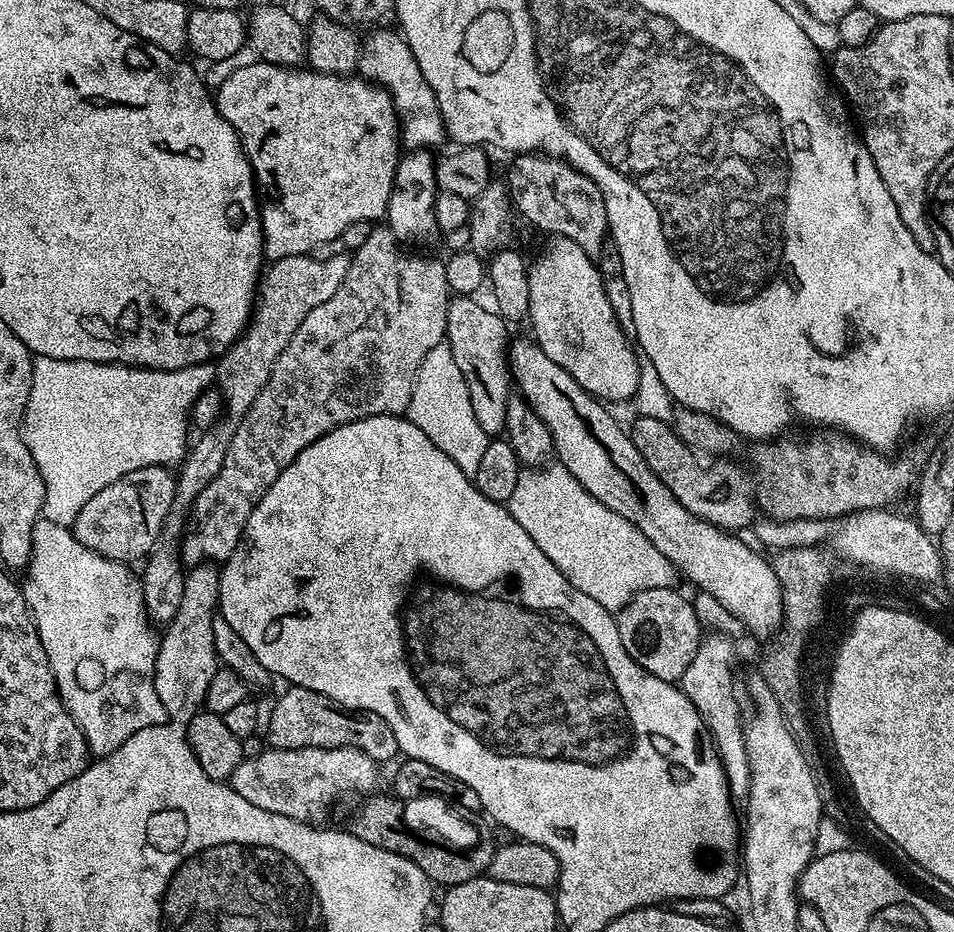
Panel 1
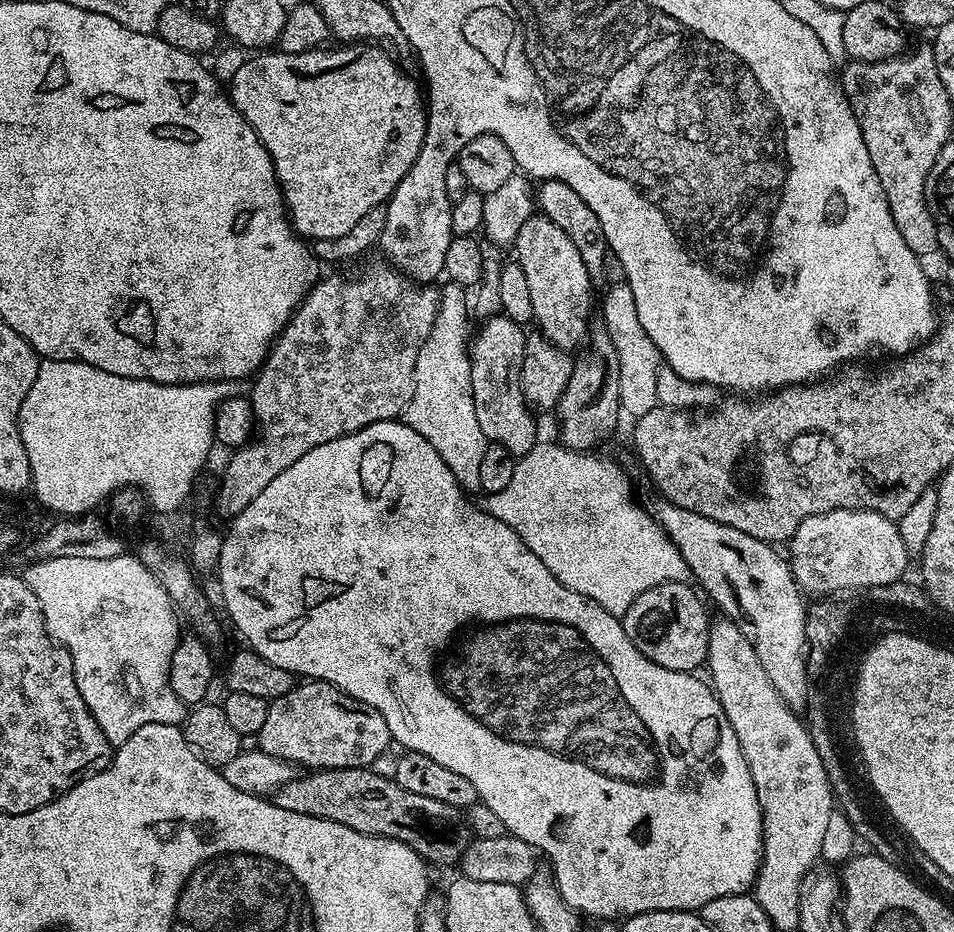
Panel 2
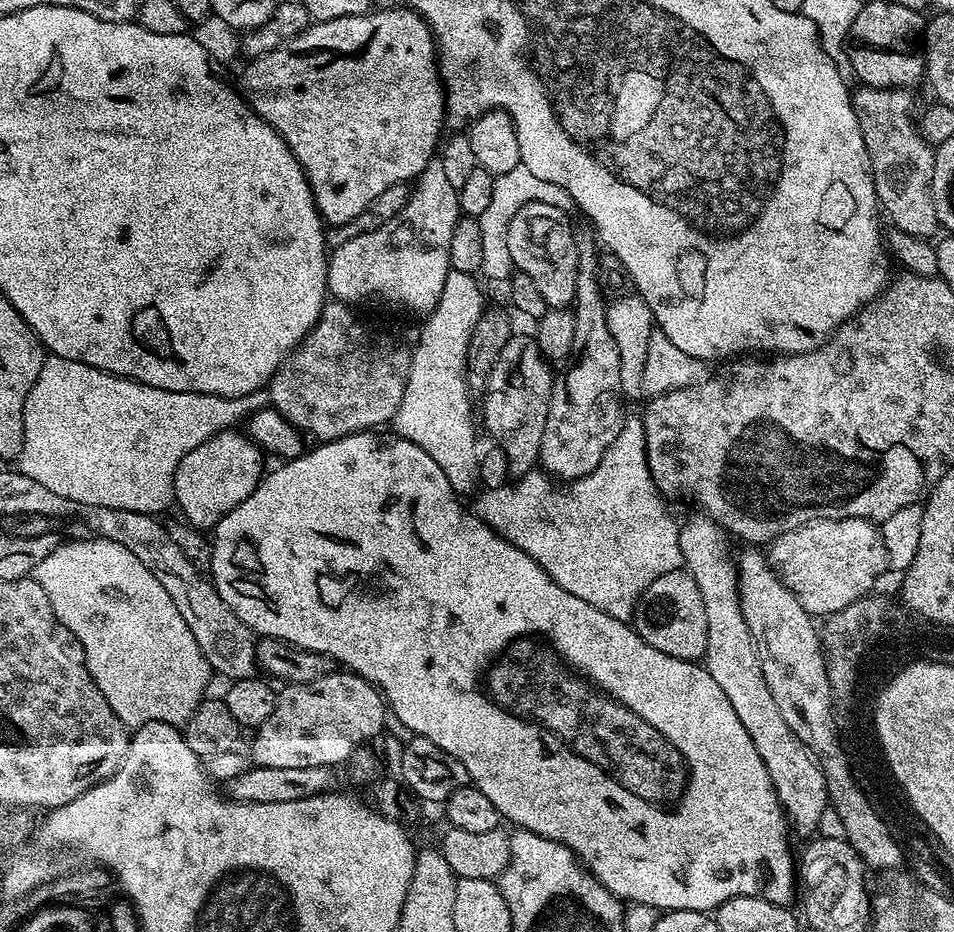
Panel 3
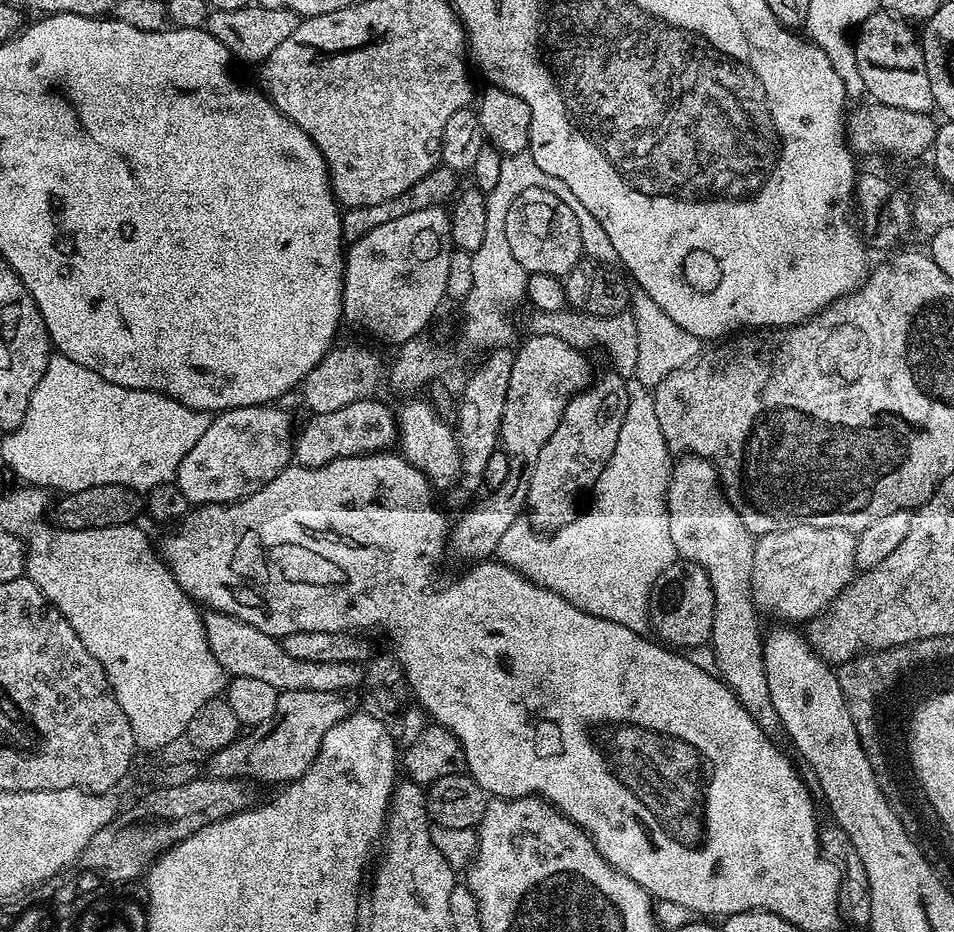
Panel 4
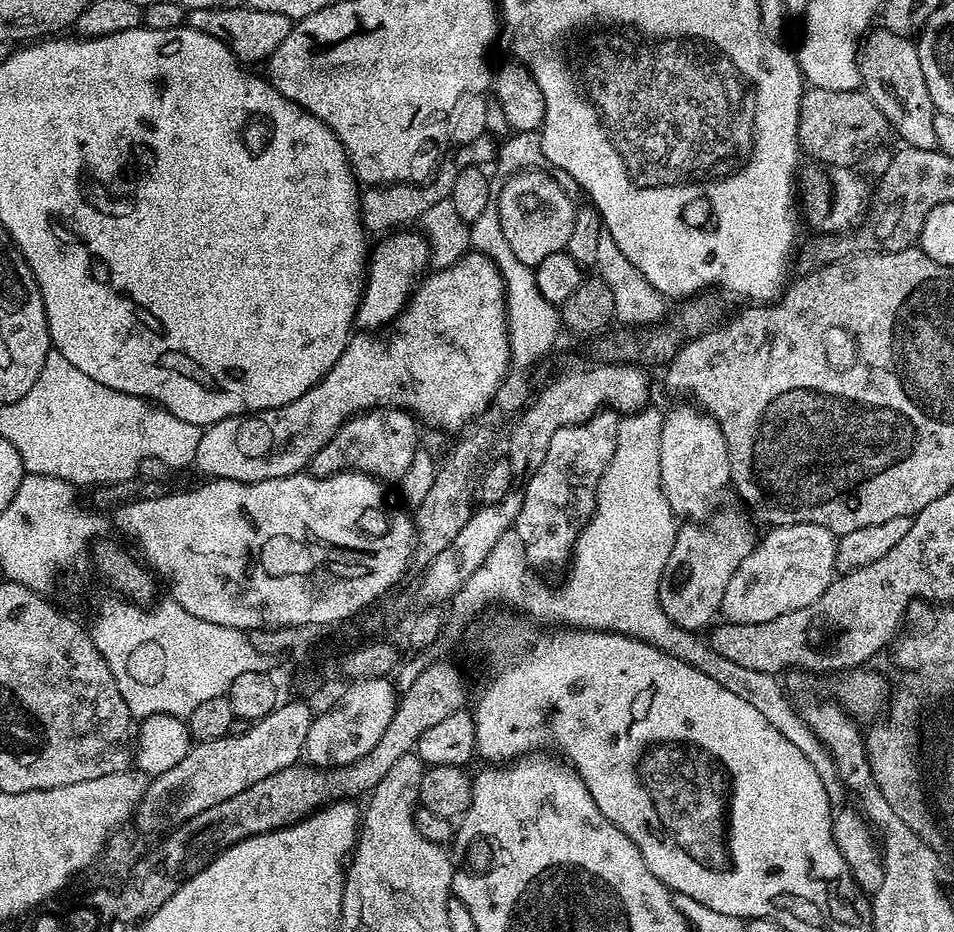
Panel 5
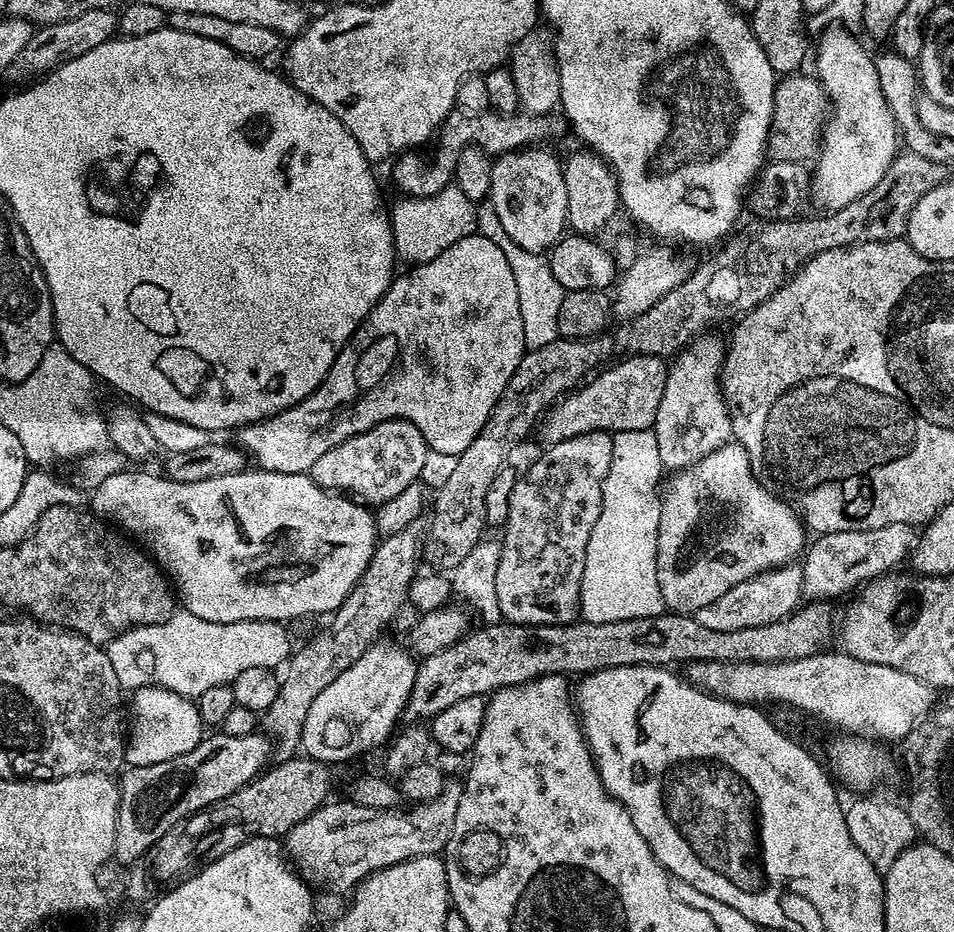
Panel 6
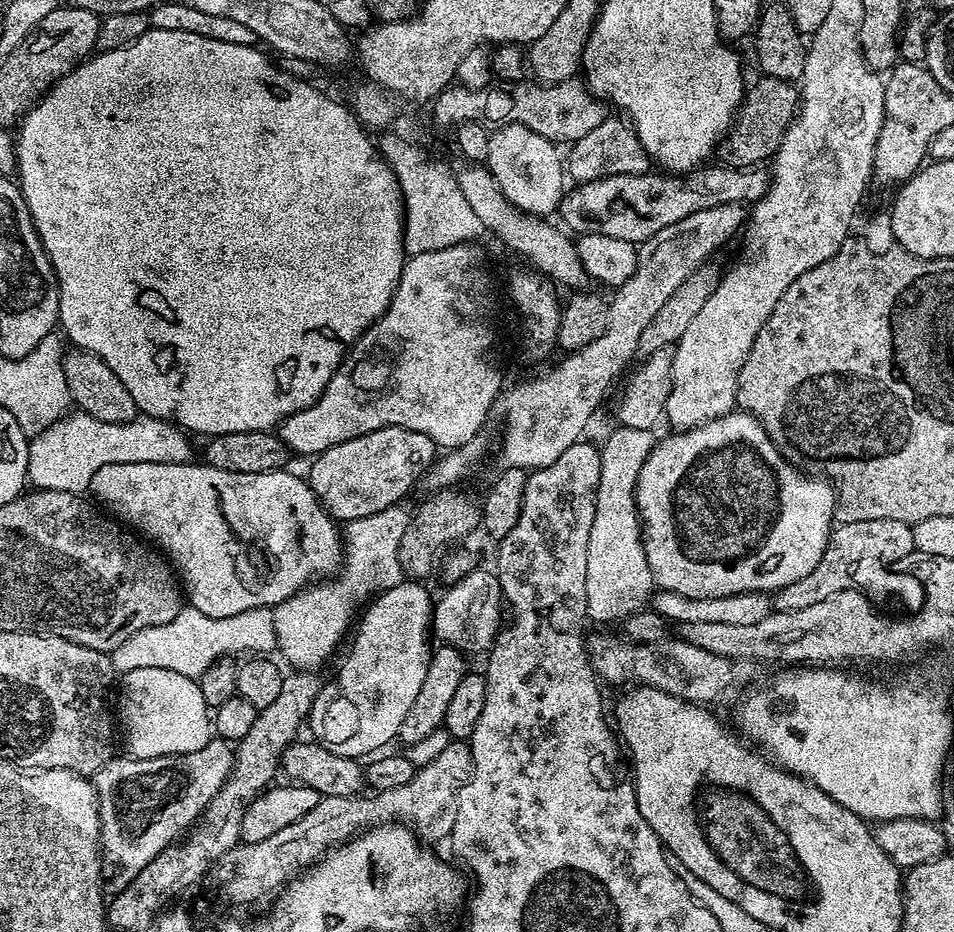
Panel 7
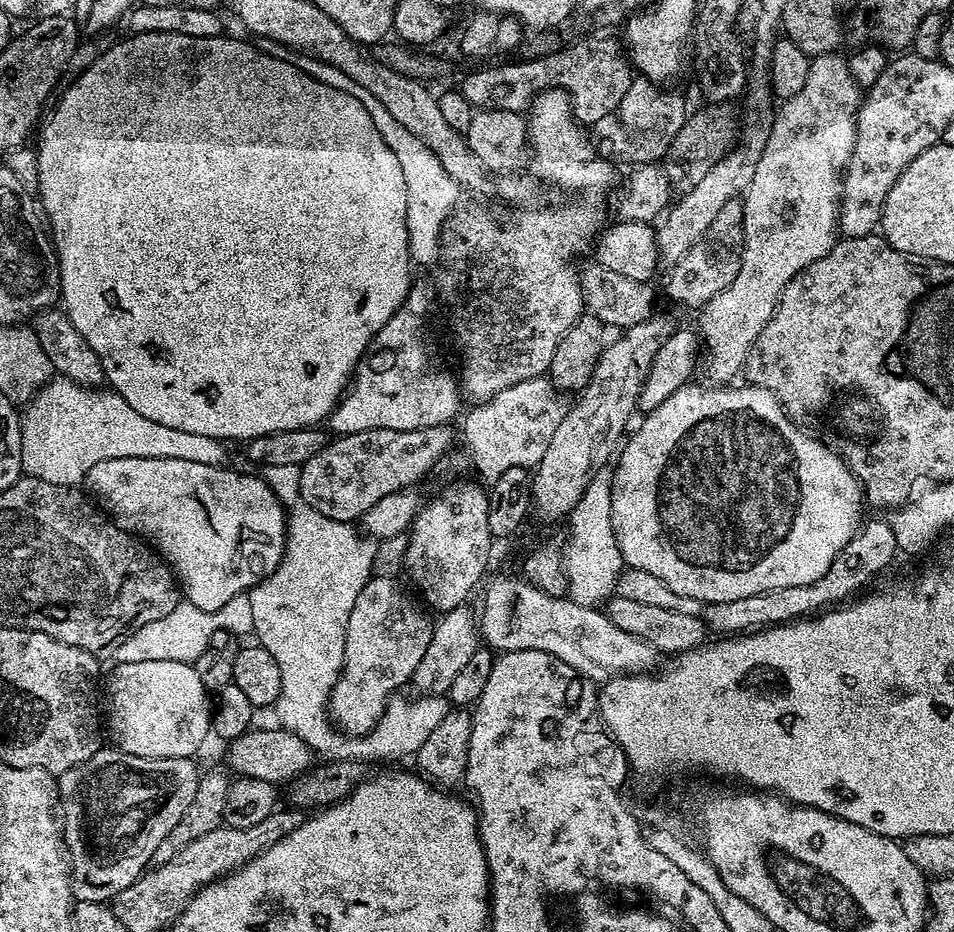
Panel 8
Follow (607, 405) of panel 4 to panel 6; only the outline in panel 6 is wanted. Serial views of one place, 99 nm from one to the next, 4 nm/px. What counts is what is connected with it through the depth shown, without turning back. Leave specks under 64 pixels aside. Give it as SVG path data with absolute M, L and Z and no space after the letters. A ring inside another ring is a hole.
M605 430L602 432L587 432L578 434L574 438L566 438L557 444L547 445L544 453L529 466L517 479L514 494L510 494L510 510L508 522L503 525L504 540L500 544L500 561L496 567L496 606L499 615L505 621L514 624L574 624L580 616L580 587L582 574L586 566L586 546L590 542L590 534L598 522L598 514L602 510L602 494L604 493L604 479L610 470L610 458L614 454L612 445L613 433Z

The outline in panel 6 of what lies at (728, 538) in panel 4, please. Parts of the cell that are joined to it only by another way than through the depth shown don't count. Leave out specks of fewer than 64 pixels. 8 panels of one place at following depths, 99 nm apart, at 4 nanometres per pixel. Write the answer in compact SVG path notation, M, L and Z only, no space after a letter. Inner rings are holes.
M712 335L697 336L671 361L658 418L651 427L654 438L658 438L658 458L665 469L690 466L733 439L730 414L720 391L720 368L724 364L726 344Z

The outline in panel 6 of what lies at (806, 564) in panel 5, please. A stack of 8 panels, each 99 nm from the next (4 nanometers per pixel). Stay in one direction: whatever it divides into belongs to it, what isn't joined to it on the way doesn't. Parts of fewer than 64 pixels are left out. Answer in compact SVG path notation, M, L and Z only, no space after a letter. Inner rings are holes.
M795 563L785 564L782 568L771 568L769 572L758 574L754 578L746 578L746 582L738 582L718 602L710 602L710 606L702 606L694 613L696 620L702 622L710 630L750 630L750 626L770 626L770 622L778 622L801 607L804 596L804 570Z

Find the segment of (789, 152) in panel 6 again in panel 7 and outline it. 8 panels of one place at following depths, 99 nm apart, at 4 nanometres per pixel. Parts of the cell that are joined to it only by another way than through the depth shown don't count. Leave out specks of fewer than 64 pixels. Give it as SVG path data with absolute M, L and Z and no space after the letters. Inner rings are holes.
M761 75L759 79L753 84L751 81L745 91L744 102L736 113L732 129L722 141L723 163L736 169L751 169L763 165L763 160L771 161L779 149L784 132L797 116L798 88L793 81L766 75Z

